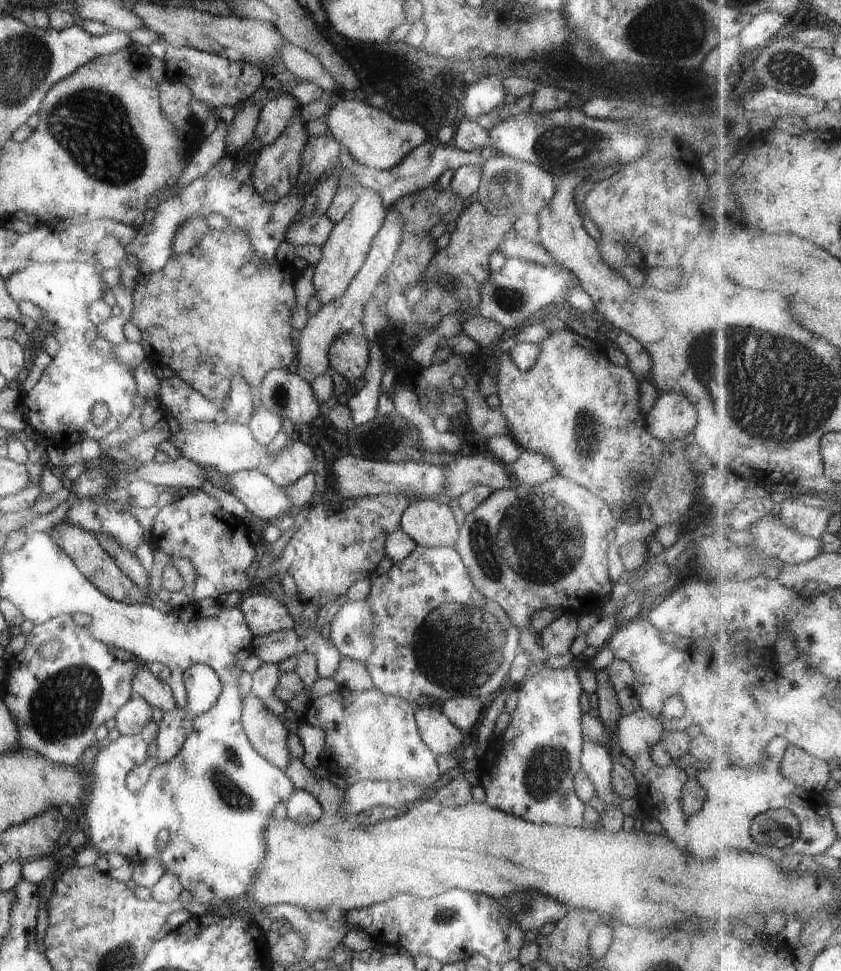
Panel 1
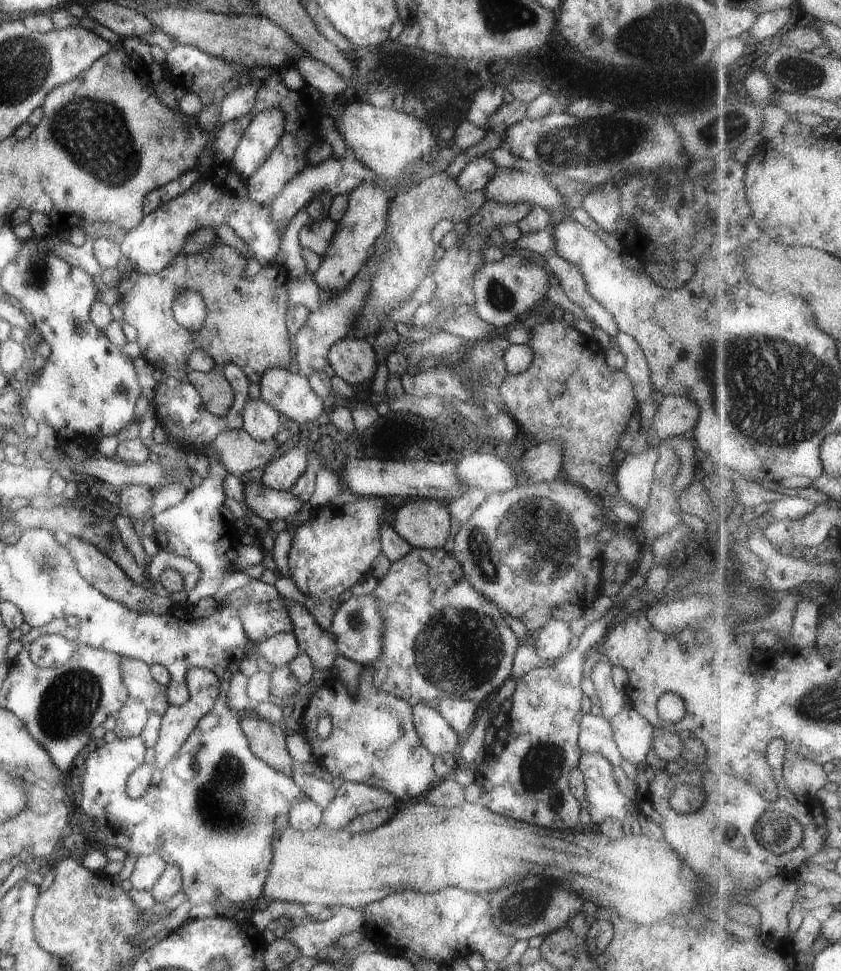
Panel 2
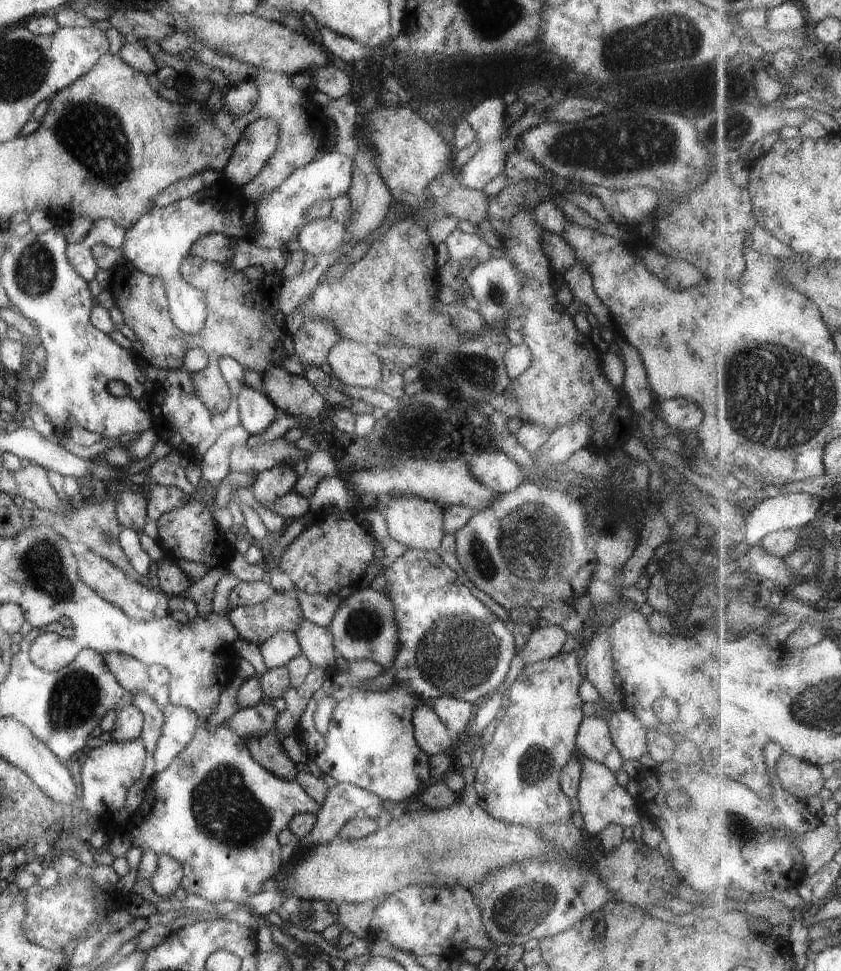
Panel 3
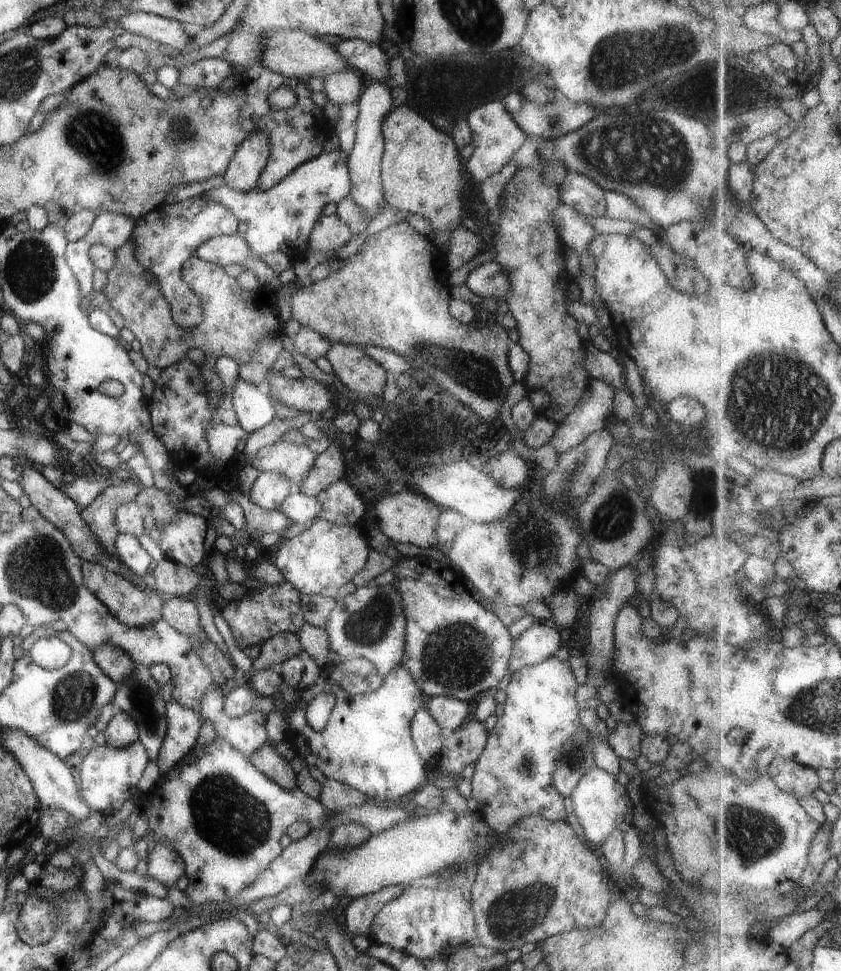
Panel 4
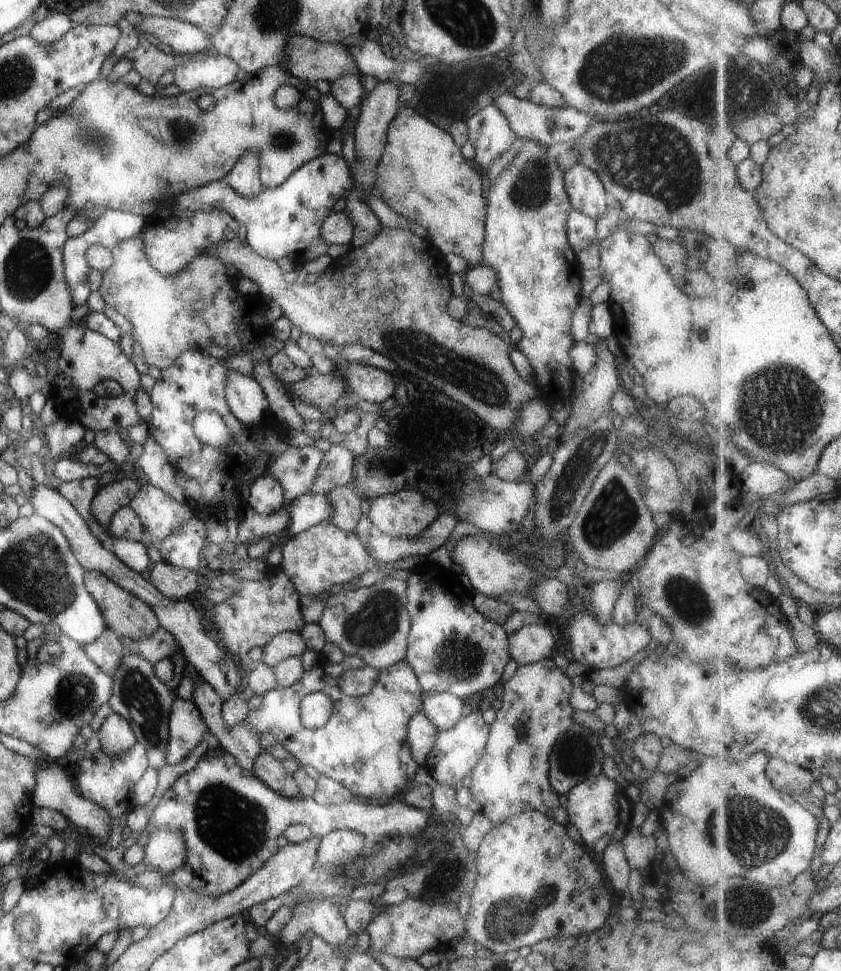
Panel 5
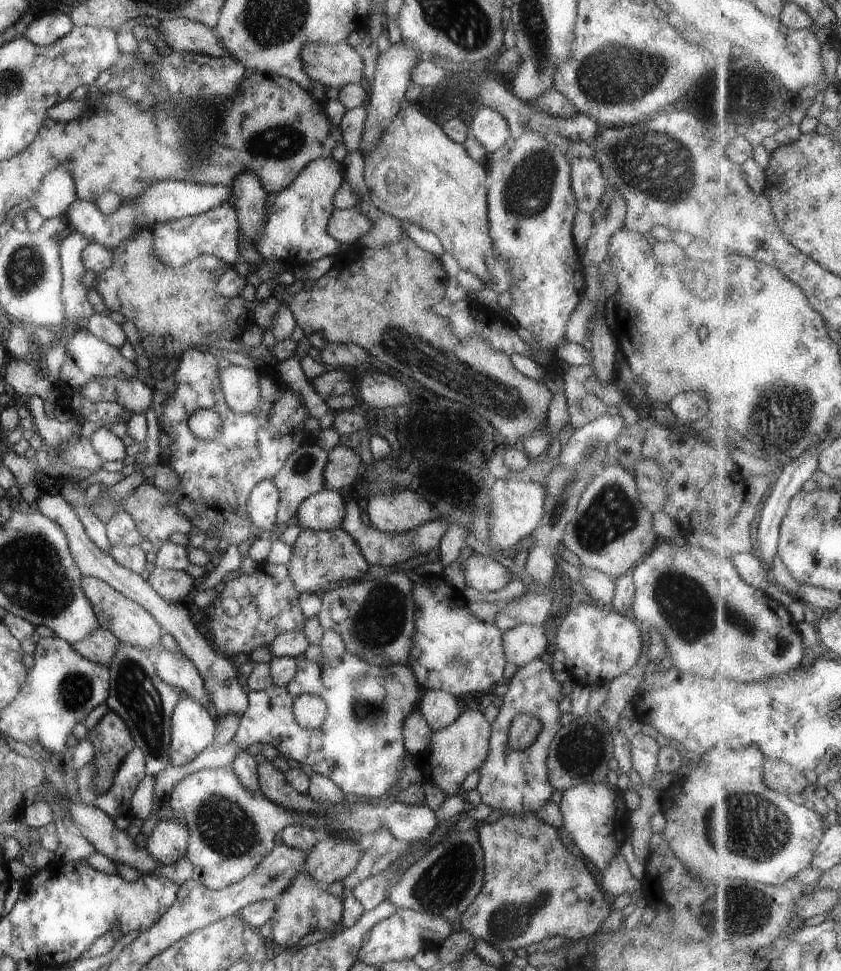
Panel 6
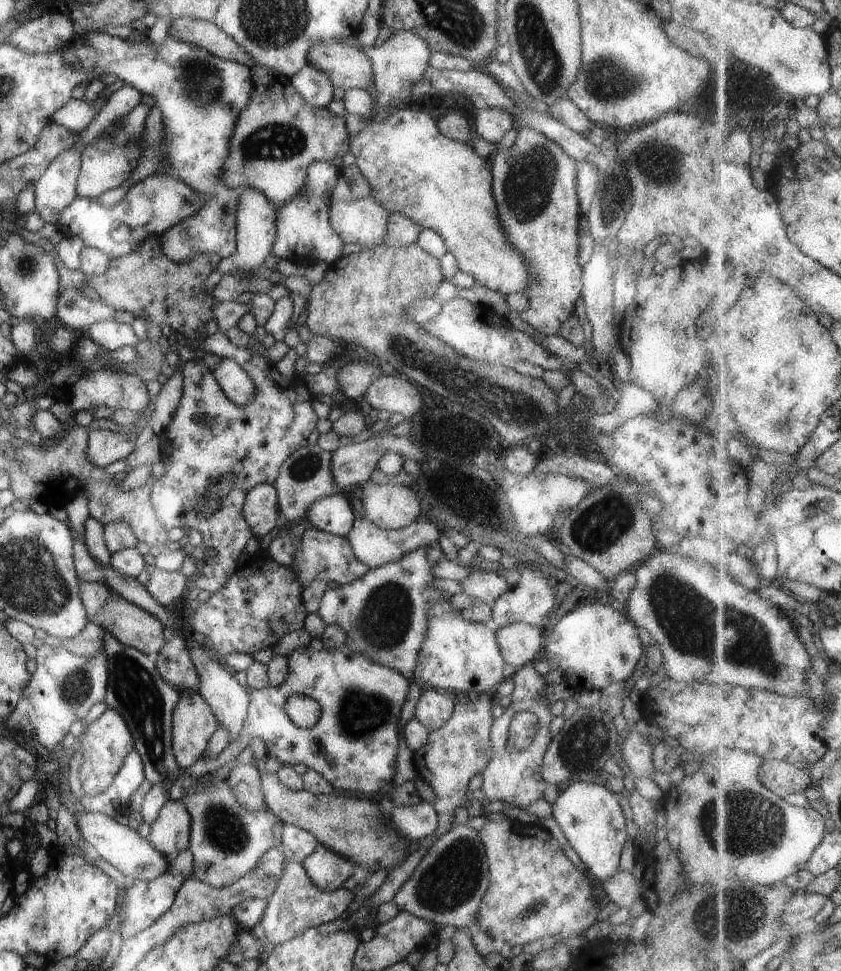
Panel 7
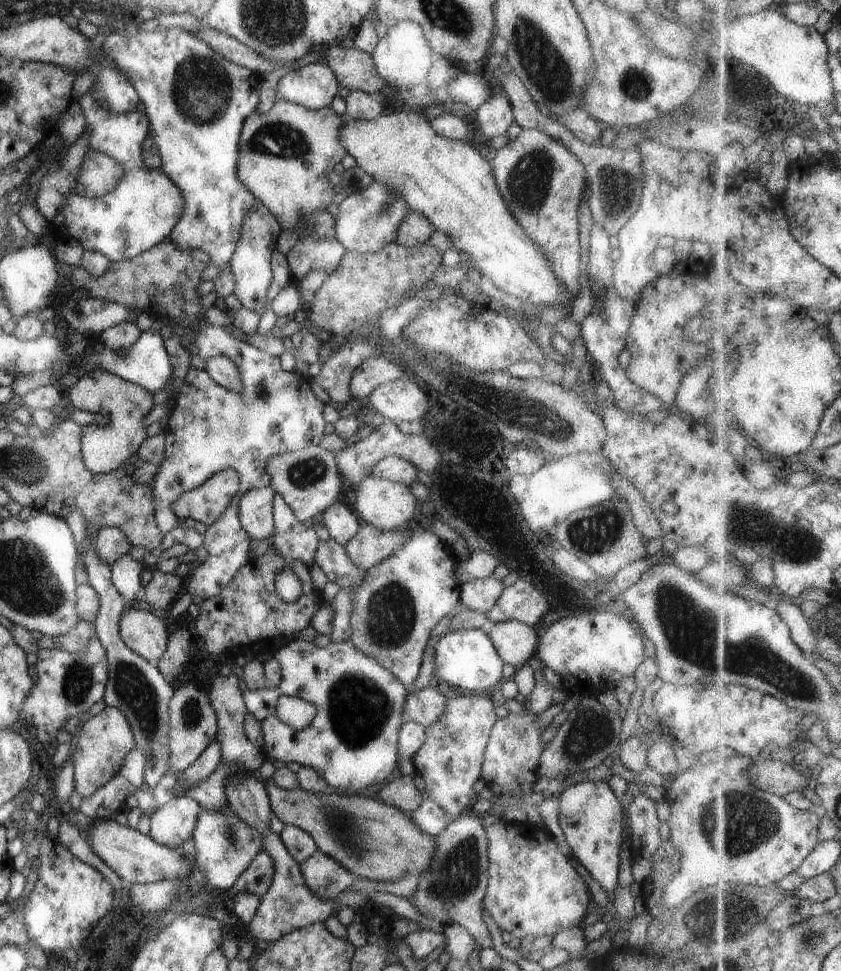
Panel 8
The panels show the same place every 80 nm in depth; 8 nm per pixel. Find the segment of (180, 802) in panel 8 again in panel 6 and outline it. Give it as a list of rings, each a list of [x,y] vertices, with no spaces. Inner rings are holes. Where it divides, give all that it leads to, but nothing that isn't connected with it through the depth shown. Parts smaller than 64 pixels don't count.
[[[182,819],[159,820],[145,838],[147,844],[143,847],[151,858],[157,858],[159,864],[173,864],[186,852],[188,832]]]

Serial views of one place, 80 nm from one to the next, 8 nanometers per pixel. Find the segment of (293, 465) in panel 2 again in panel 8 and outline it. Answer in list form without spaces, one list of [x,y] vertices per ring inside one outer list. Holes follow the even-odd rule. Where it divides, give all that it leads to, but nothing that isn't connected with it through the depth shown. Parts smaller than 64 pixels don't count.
[[[269,485],[250,489],[239,498],[239,502],[237,502],[237,520],[241,530],[245,532],[249,540],[270,540],[272,538],[275,528],[272,520],[275,517],[276,502],[276,496]]]

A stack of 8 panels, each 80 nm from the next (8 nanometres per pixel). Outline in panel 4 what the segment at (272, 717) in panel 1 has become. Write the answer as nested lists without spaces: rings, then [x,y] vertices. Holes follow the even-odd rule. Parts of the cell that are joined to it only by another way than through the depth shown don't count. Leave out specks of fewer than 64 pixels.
[[[261,744],[257,750],[251,752],[251,764],[269,776],[273,782],[277,782],[283,788],[293,788],[295,786],[295,774],[285,758],[281,758],[271,744]]]

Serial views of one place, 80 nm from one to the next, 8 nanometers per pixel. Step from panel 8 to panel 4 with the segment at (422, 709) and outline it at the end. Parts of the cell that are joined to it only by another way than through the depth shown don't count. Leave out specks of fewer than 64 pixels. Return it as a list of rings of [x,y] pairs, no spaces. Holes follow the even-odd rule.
[[[445,695],[424,698],[423,706],[439,724],[443,738],[459,728],[469,714],[469,706],[465,702]]]

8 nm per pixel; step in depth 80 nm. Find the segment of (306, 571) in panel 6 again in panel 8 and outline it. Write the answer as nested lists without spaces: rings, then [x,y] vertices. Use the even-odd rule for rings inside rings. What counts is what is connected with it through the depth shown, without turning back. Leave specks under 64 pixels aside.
[[[331,537],[318,540],[310,568],[321,572],[326,581],[335,582],[340,589],[357,586],[363,578],[363,569],[353,566],[346,557],[344,545],[337,544]]]

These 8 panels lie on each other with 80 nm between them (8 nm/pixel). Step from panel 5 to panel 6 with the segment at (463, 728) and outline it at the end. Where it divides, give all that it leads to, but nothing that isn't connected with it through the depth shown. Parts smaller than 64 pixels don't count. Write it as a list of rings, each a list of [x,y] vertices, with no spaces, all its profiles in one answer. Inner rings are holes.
[[[465,709],[449,726],[432,732],[431,744],[423,751],[423,756],[415,756],[419,772],[427,774],[431,784],[435,784],[447,796],[455,795],[463,778],[479,767],[486,757],[489,733],[490,723],[482,712]]]

